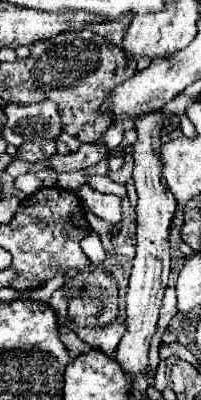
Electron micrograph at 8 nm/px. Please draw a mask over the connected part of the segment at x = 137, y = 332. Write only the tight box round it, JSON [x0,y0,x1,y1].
[115,112,177,382]

